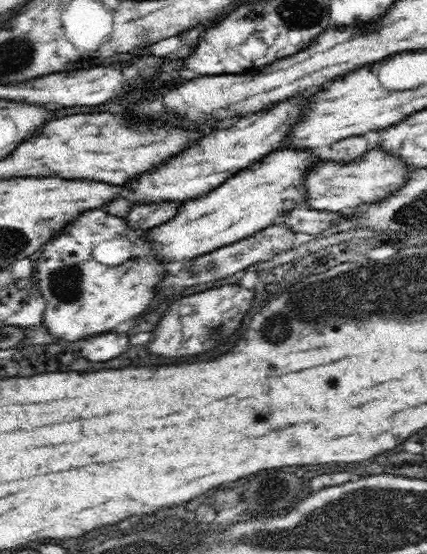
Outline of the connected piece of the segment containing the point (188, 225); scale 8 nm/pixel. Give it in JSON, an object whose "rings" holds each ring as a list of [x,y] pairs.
{"rings":[[[275,150],[253,166],[237,172],[213,192],[185,202],[169,222],[149,230],[147,238],[155,256],[163,262],[181,262],[253,236],[278,222],[286,212],[306,202],[306,190],[301,182],[313,162],[319,161],[317,158],[308,150]]]}

